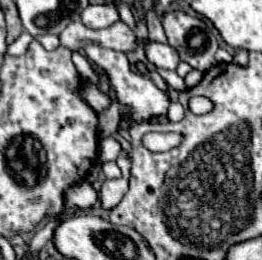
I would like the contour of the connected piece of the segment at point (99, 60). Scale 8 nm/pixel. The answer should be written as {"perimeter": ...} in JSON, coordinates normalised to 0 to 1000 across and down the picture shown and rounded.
{"perimeter":[[[336,173],[328,181],[328,219],[336,235],[351,235],[382,273],[405,273],[420,296],[420,327],[443,350],[450,388],[466,388],[473,404],[496,412],[496,450],[481,450],[481,465],[565,465],[573,450],[611,450],[634,442],[641,404],[649,404],[649,373],[641,350],[618,350],[588,327],[588,312],[573,296],[550,296],[542,281],[527,281],[481,227],[473,204],[458,196],[427,196],[427,188],[397,188],[374,173]]]}

